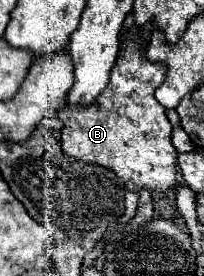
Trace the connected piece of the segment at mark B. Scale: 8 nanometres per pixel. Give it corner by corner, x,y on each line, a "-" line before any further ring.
131,25
121,33
121,51
111,69
109,85
91,105
63,107
57,117
63,121
61,145
67,157
109,167
119,175
127,189
167,193
175,187
177,149
171,143
171,123
155,99
155,89
165,81
165,65
151,63
145,55
147,31

